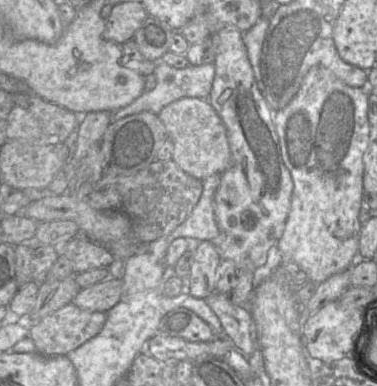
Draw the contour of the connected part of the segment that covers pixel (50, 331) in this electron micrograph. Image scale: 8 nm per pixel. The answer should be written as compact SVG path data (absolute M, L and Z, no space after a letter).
M72 302L45 316L35 324L29 324L29 337L34 342L36 352L44 356L63 356L95 337L106 321L104 312L84 311Z

